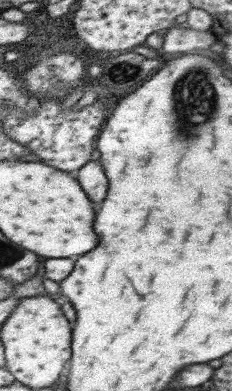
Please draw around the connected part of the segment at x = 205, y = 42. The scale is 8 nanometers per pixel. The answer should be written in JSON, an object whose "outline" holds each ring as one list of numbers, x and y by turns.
{"outline":[[175,25,163,32,162,45,157,53,181,55,197,49,207,50,216,41,212,30,198,31]]}

